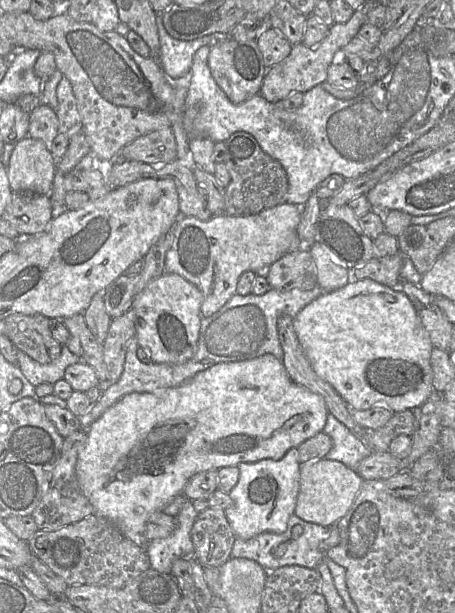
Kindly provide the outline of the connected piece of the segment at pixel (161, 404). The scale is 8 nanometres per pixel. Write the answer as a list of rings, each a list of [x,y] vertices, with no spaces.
[[[267,353],[259,357],[237,361],[220,362],[208,369],[195,374],[180,385],[169,388],[158,388],[152,392],[133,392],[126,394],[109,407],[86,432],[87,441],[78,454],[76,476],[84,495],[89,499],[97,514],[113,523],[120,532],[141,546],[149,542],[144,536],[146,522],[155,512],[162,512],[175,496],[183,494],[187,481],[195,474],[208,470],[218,470],[223,467],[237,466],[245,462],[258,462],[263,459],[279,460],[290,448],[297,448],[305,440],[324,430],[329,414],[324,399],[308,389],[294,383],[288,376],[284,365],[272,354]]]

